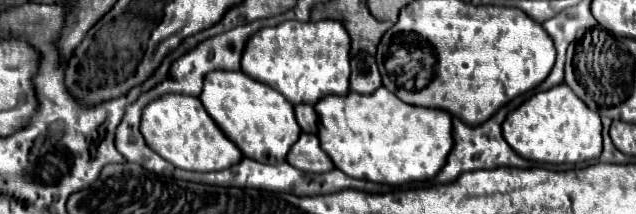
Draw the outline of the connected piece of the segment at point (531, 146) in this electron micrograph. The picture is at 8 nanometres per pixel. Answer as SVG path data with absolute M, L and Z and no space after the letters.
M567 84L537 92L513 110L503 122L505 142L525 160L543 164L585 162L601 154L601 118L591 112Z

